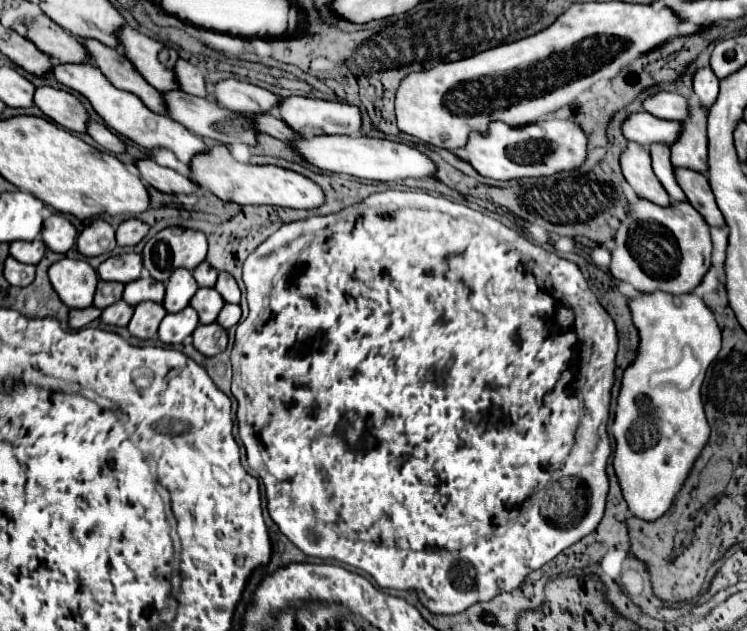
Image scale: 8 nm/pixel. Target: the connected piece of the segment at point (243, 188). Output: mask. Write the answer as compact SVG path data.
M217 144L209 148L207 152L199 152L195 160L191 160L191 174L189 178L201 186L209 188L219 200L235 202L235 204L275 204L275 206L287 206L287 208L317 208L325 202L325 196L321 188L311 182L309 178L283 170L277 166L251 166L251 164L239 164L233 160L229 150L223 144Z

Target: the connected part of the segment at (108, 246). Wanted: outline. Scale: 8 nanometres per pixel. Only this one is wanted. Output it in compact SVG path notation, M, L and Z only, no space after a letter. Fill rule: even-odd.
M101 218L93 220L77 236L77 250L83 256L101 256L105 252L113 252L115 246L115 228Z

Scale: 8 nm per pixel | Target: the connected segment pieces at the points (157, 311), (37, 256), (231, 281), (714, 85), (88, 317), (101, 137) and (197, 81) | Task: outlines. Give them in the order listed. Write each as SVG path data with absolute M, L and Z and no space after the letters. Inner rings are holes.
M137 304L135 314L127 328L135 338L149 340L157 334L159 322L165 318L165 314L167 310L161 304Z
M31 240L31 242L13 242L11 248L9 248L9 254L19 260L19 262L25 262L25 264L39 264L43 254L45 254L47 246L43 244L43 240Z
M219 272L219 278L217 278L217 284L215 284L215 290L223 296L225 302L233 302L233 304L239 304L239 286L235 282L235 278L227 272Z
M709 66L705 68L699 68L693 76L693 90L699 98L699 102L709 108L715 100L717 100L717 94L719 94L719 80L717 76L711 72Z
M87 306L87 308L81 308L81 310L71 310L71 314L69 314L69 326L71 328L83 328L89 322L97 320L99 316L101 316L101 310L95 308L95 306Z
M87 122L87 134L99 144L103 146L107 152L111 154L119 154L125 152L125 144L119 136L115 136L113 132L109 132L107 126L103 126L101 122Z
M179 58L173 72L175 72L175 80L177 80L179 90L183 90L187 94L193 94L193 96L203 96L203 98L207 96L203 74L193 64Z

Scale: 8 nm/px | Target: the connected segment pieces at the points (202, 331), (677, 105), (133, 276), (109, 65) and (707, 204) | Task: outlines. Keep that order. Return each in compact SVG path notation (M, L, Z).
M217 322L209 326L199 324L193 332L193 346L205 356L217 356L227 348L227 330Z
M657 92L643 100L643 110L661 120L685 120L687 100L677 92Z
M125 252L107 258L99 268L97 274L101 280L115 280L121 284L127 284L131 280L137 280L141 276L141 256L135 252Z
M83 40L83 46L87 48L87 54L91 56L91 64L95 64L103 72L103 76L107 76L107 80L111 80L111 84L115 84L115 88L139 96L149 110L153 110L157 114L165 114L161 92L155 90L153 86L149 86L137 74L133 64L129 64L121 56L121 52L117 52L115 48L107 48L107 46L99 44L97 40Z
M675 168L675 180L679 188L685 192L687 202L707 220L709 226L725 226L725 218L721 210L717 208L711 186L701 172L687 170L687 168Z

